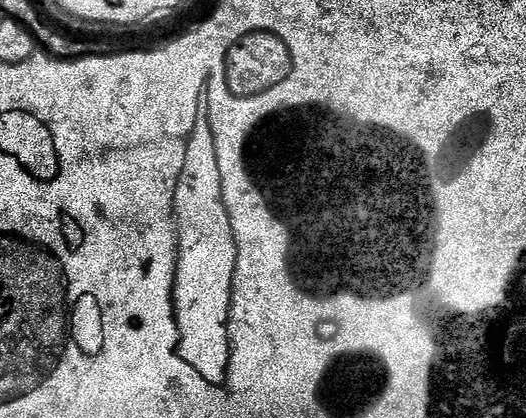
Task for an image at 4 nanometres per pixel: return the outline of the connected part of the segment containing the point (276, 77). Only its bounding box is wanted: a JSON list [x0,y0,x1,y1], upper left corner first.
[221,28,295,104]

